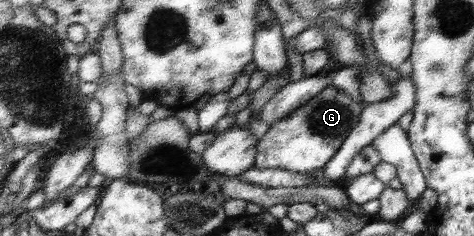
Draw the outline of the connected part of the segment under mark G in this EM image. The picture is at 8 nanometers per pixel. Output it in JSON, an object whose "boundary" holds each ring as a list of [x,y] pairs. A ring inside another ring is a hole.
{"boundary":[[[325,88],[305,106],[269,127],[257,141],[254,166],[257,169],[282,169],[311,175],[323,174],[325,165],[336,155],[345,137],[359,121],[363,106],[337,88]]]}

